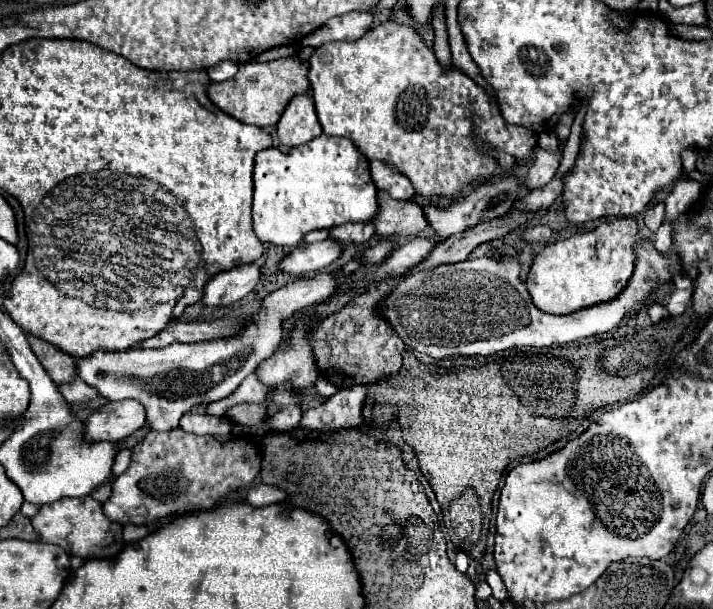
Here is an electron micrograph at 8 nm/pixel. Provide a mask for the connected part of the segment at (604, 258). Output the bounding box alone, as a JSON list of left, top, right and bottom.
[526,217,642,315]

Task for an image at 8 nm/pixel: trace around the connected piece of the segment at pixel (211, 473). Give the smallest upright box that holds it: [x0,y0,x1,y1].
[102,429,260,525]

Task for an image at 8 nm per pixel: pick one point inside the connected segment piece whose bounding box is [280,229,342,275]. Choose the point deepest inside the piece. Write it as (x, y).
(307, 257)

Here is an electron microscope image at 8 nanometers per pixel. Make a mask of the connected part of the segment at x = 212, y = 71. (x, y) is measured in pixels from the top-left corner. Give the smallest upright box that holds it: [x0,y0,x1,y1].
[206,61,238,83]

